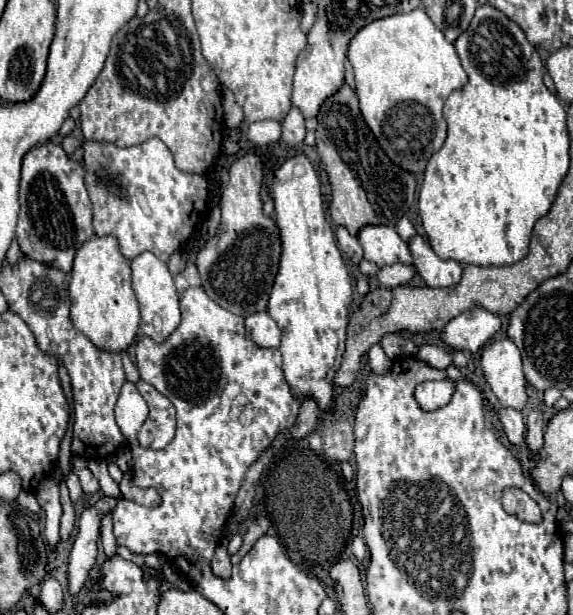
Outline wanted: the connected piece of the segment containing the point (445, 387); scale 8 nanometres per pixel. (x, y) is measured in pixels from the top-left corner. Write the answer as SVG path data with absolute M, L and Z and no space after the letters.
M451 380L443 382L423 382L415 388L415 400L419 402L421 410L439 410L447 402L451 402L451 396L455 392L455 384Z

